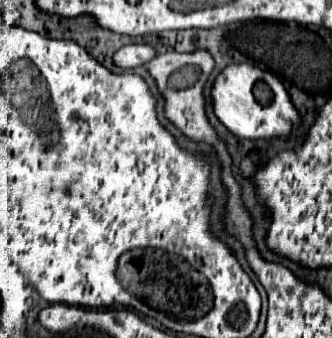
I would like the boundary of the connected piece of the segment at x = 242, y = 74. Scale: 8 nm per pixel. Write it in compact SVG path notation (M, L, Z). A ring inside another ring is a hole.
M243 62L229 64L221 70L221 74L217 74L217 78L213 80L213 86L211 86L211 106L213 106L213 114L219 118L219 122L237 138L273 140L277 136L289 136L301 122L299 112L291 104L291 98L289 98L287 90L283 88L281 80L271 72L265 72L257 66L243 64ZM257 80L265 80L273 92L273 100L267 106L261 106L253 96L253 84Z

